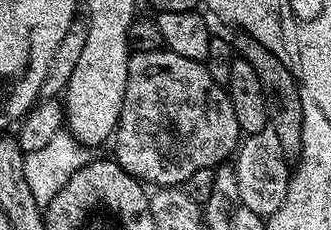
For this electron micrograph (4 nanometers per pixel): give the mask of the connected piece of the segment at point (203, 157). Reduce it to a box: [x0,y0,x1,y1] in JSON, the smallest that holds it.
[112,48,243,187]

